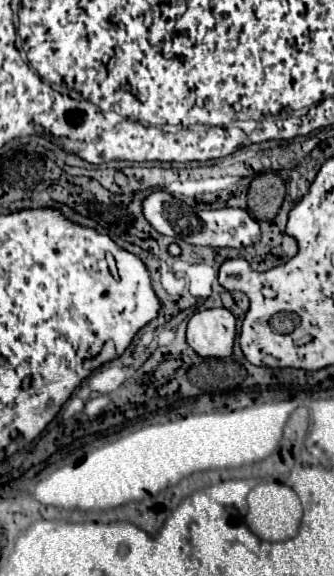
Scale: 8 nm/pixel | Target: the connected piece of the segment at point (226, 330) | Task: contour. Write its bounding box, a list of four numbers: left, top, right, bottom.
[187,308,235,358]

